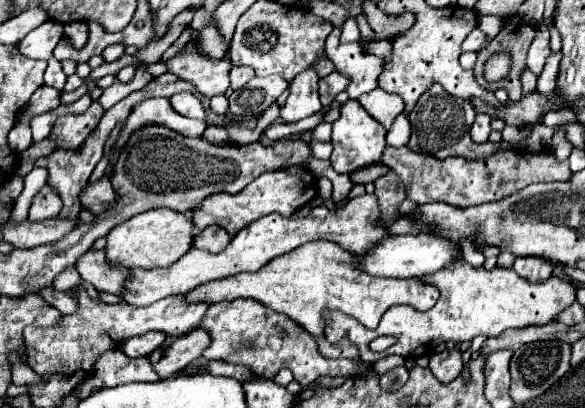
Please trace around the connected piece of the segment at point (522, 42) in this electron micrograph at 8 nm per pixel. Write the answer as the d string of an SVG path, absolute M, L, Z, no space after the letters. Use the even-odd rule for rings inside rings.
M509 17L503 25L503 29L499 31L499 35L489 43L487 49L483 49L479 55L477 55L477 63L475 63L475 77L479 79L479 83L483 87L487 87L489 91L497 91L497 89L507 89L509 93L509 99L511 101L519 101L521 97L521 71L525 67L525 57L529 46L531 45L531 39L535 37L535 29L527 23L523 23L519 17ZM501 51L507 51L509 57L511 57L511 69L509 69L509 75L497 83L489 83L485 77L483 77L483 69L485 69L485 61L489 61L495 53L501 53Z

